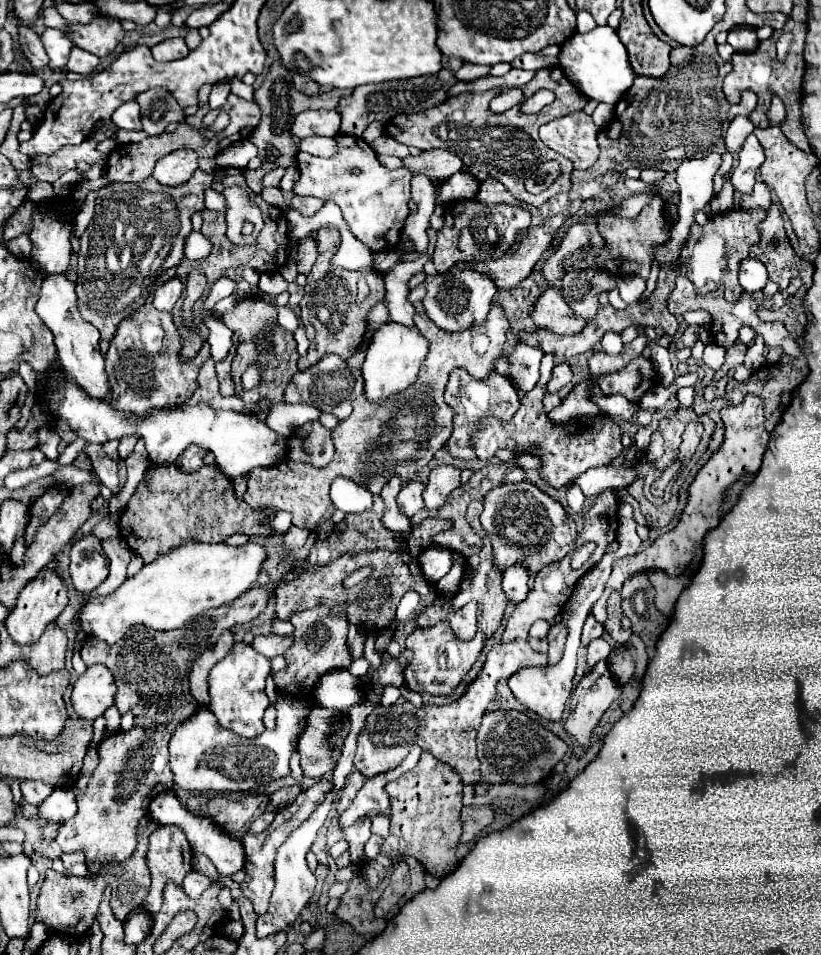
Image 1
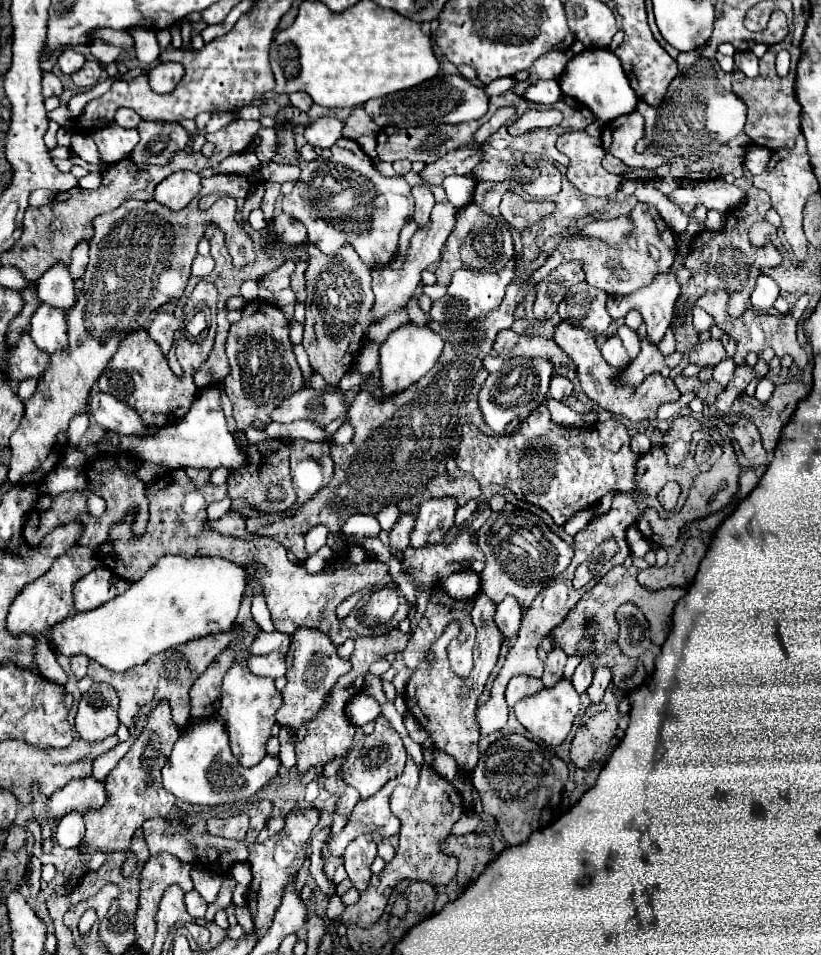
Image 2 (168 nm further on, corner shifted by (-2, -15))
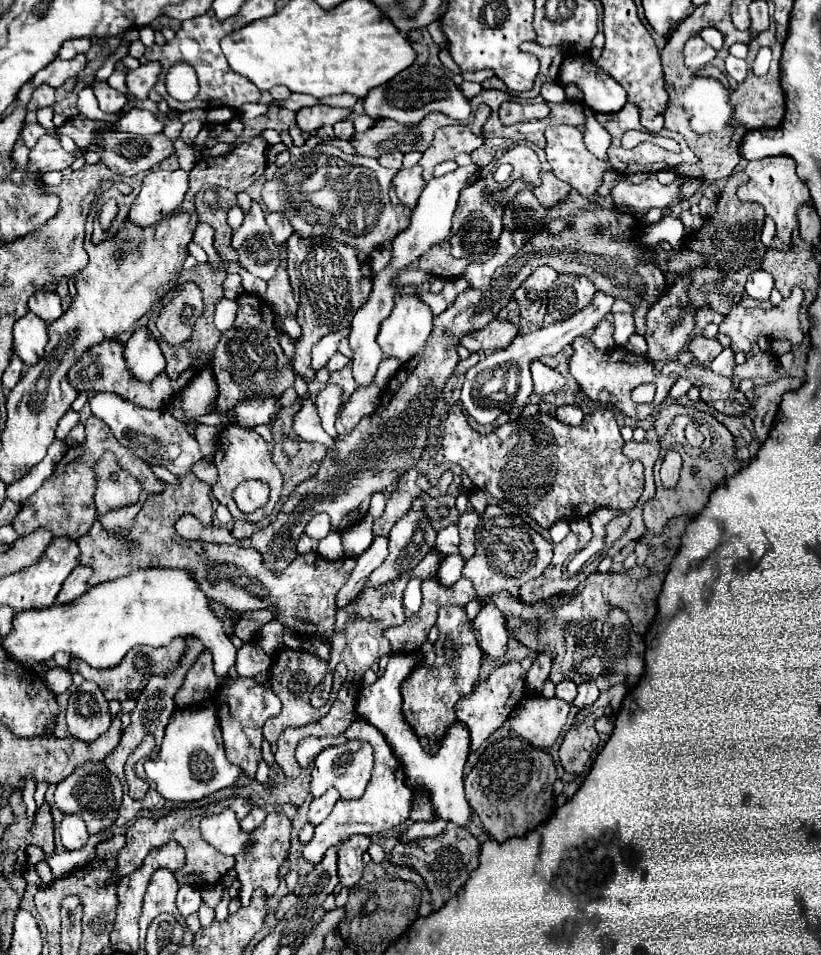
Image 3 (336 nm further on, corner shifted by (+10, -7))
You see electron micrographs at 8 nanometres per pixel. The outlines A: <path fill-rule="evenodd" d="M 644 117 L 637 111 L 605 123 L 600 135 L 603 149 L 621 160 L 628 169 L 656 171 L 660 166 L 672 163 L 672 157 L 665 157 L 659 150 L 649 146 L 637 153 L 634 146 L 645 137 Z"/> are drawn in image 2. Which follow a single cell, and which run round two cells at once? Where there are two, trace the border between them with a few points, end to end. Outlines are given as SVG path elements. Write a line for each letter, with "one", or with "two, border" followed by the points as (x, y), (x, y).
A: one

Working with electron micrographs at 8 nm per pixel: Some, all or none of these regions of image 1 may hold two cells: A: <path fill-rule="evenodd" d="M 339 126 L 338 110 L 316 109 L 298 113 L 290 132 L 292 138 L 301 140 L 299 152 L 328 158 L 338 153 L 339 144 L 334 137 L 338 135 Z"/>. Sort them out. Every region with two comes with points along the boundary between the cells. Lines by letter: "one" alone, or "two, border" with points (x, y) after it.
A: two, border (333, 138), (312, 135), (301, 140)

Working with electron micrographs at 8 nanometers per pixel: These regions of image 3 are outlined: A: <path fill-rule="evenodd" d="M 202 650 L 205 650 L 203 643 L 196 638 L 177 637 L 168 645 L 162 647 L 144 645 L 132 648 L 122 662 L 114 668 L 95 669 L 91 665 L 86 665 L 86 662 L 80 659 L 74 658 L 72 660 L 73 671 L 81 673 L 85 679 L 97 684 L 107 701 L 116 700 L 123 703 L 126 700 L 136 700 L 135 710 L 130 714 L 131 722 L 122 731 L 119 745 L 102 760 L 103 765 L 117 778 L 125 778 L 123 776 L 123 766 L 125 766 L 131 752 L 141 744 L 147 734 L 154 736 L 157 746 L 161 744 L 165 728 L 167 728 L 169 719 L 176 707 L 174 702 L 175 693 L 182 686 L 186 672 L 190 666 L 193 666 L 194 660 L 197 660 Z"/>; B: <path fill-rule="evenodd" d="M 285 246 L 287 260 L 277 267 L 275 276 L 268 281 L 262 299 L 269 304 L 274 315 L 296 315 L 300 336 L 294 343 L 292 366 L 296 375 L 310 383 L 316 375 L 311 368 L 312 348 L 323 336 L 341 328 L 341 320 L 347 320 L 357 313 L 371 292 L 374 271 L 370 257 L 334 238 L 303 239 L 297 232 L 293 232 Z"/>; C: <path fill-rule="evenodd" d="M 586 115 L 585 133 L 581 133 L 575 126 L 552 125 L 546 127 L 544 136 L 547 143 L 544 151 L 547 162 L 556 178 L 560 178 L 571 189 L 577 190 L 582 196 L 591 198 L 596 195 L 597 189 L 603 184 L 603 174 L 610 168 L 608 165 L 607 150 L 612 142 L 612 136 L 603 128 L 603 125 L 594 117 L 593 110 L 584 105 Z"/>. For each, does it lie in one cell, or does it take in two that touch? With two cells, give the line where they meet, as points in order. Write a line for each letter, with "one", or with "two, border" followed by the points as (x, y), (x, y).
A: two, border (186, 637), (186, 647), (179, 665), (171, 673), (151, 675), (136, 699)
B: two, border (285, 264), (286, 274), (297, 305), (296, 314)
C: two, border (583, 134), (585, 145), (597, 157), (607, 161)

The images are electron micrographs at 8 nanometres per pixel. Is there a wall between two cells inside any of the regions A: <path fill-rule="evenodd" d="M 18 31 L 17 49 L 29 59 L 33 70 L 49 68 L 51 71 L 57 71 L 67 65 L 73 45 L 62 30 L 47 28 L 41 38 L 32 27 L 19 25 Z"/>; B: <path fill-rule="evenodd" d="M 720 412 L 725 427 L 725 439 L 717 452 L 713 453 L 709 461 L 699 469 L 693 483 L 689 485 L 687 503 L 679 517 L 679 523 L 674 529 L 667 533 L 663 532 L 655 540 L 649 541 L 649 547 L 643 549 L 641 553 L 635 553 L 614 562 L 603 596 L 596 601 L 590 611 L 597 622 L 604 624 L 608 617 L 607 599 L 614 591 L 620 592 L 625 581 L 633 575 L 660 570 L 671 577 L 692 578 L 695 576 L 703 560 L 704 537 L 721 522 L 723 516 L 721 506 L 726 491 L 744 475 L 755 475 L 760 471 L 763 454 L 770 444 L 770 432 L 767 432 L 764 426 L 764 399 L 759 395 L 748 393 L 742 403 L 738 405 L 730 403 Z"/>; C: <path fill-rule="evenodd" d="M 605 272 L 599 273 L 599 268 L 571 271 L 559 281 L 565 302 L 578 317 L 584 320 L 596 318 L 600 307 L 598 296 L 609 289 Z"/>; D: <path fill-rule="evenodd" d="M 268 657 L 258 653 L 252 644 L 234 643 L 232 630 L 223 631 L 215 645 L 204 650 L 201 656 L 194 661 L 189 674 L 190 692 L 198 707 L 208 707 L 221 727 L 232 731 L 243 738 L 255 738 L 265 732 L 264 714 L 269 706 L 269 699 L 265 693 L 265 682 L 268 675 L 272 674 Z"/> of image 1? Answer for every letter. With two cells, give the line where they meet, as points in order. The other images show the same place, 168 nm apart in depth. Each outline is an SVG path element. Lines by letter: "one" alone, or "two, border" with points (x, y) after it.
A: two, border (40, 38), (47, 55), (47, 67)
B: one
C: one
D: two, border (234, 643), (228, 653), (208, 673), (209, 699), (207, 706)

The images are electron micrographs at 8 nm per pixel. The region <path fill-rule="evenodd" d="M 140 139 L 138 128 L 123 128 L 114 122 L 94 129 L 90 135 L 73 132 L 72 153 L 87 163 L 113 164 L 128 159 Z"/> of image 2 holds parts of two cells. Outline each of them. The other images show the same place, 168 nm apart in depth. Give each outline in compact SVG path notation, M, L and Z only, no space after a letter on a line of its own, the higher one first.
M114 122L94 129L90 135L107 165L128 159L140 139L138 128L123 128Z
M75 130L70 141L70 146L72 146L72 153L87 163L105 163L98 151L99 148L97 148L92 136L89 134L79 133Z

